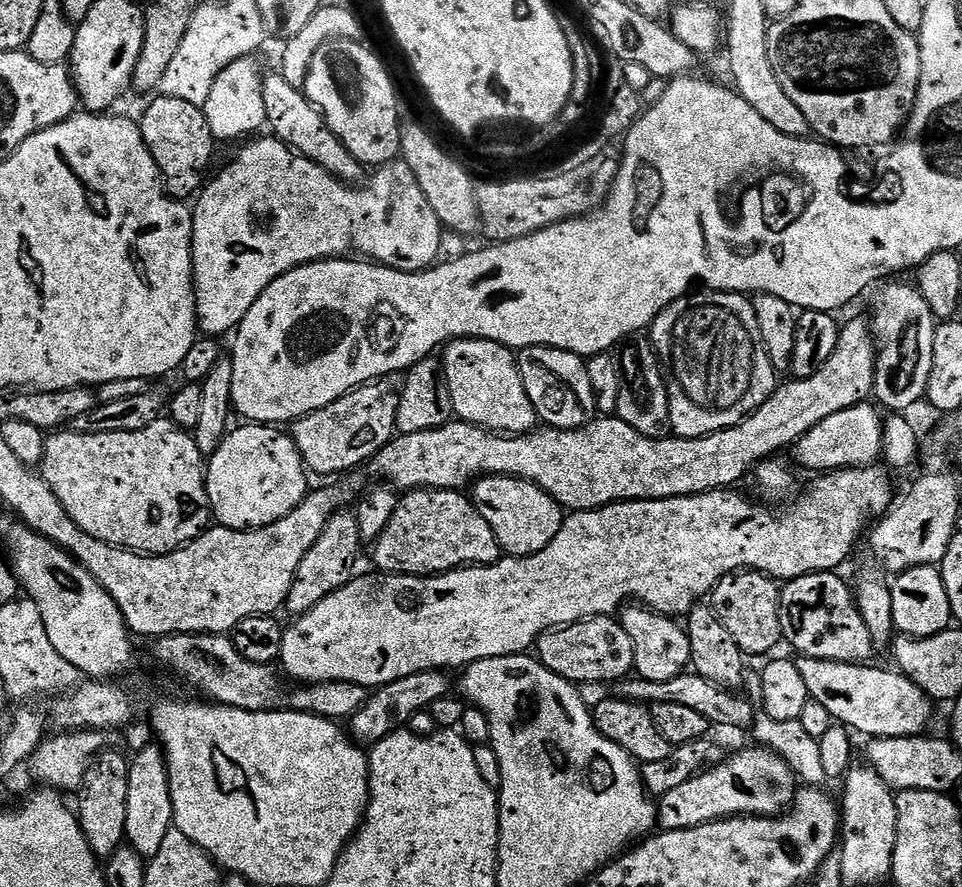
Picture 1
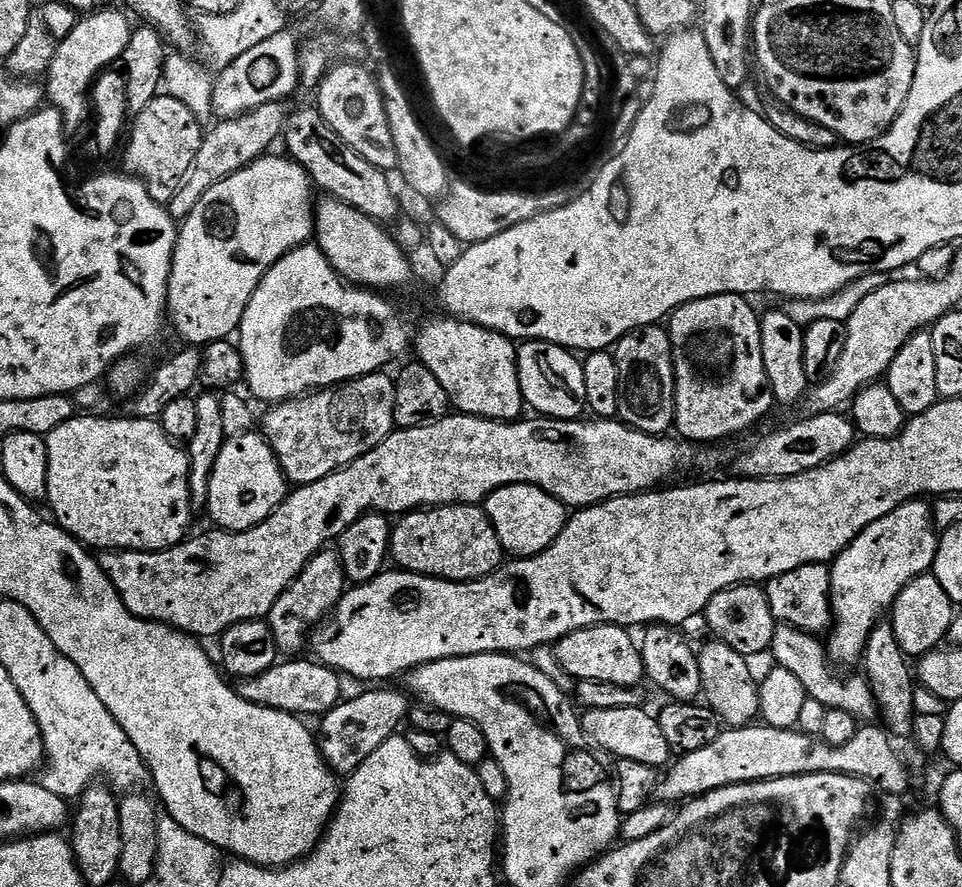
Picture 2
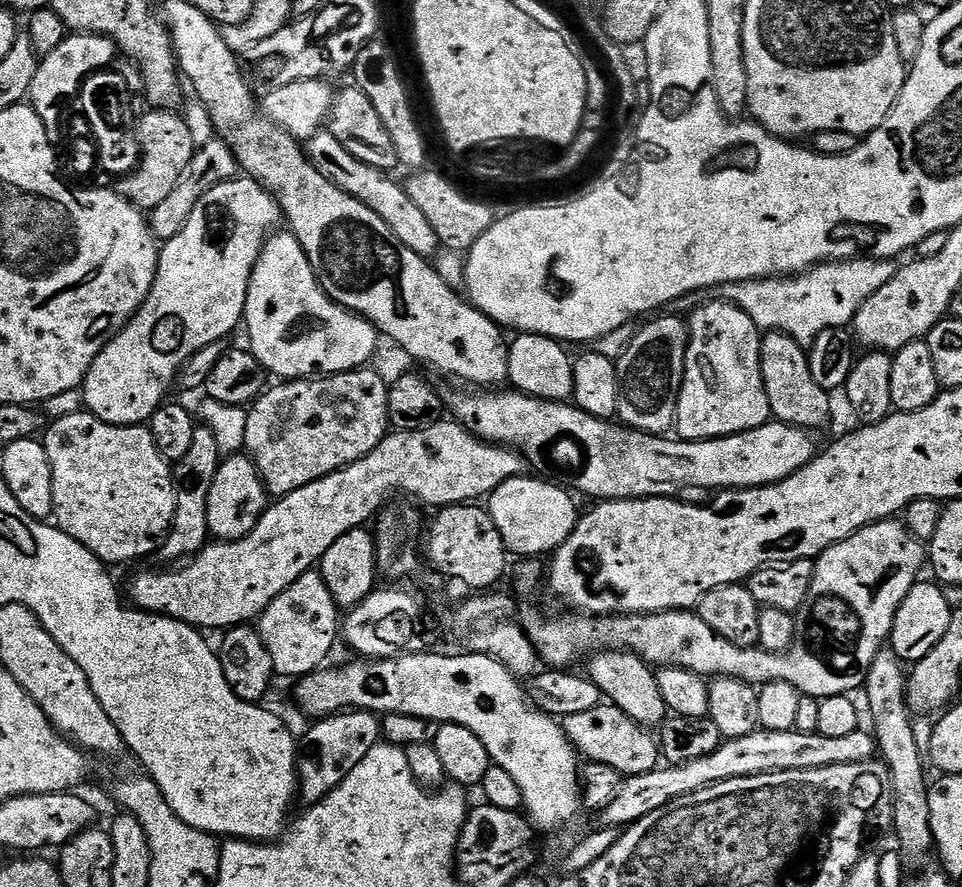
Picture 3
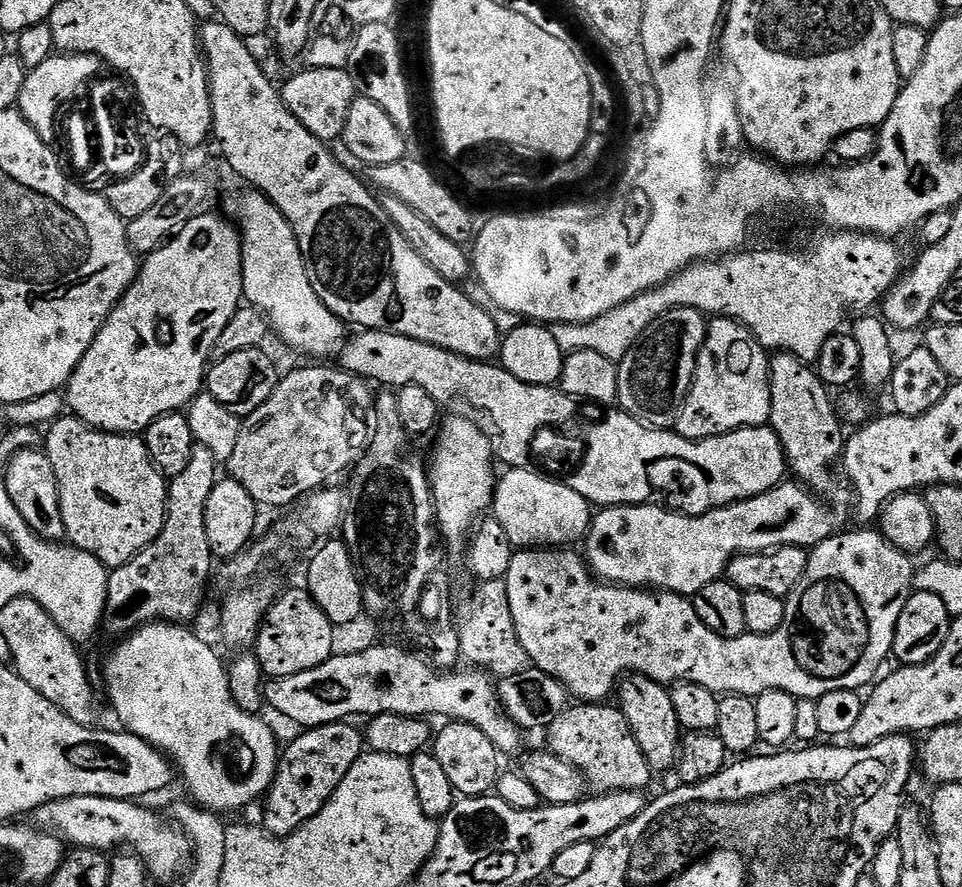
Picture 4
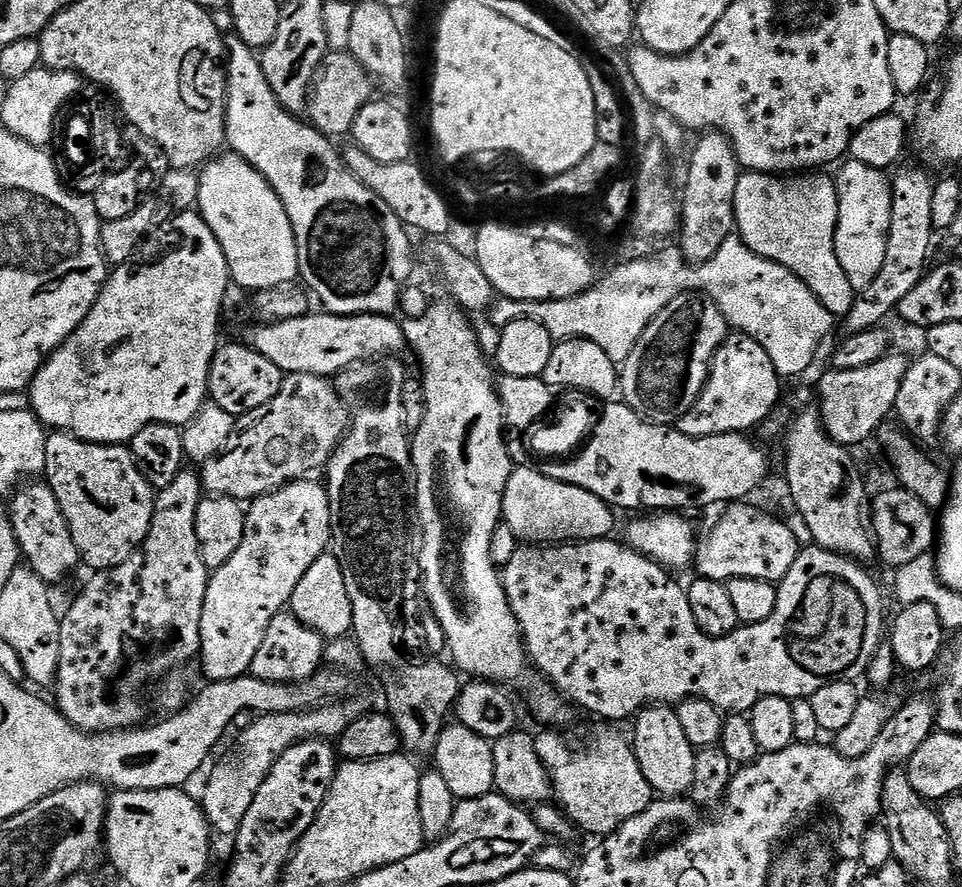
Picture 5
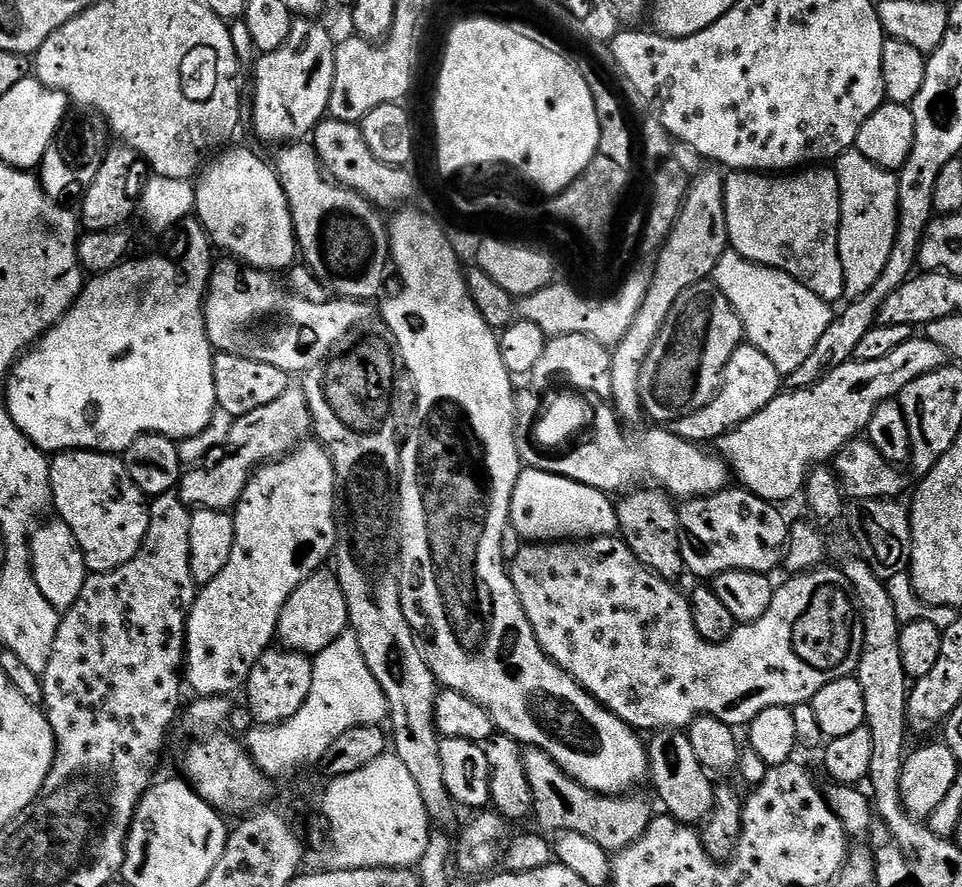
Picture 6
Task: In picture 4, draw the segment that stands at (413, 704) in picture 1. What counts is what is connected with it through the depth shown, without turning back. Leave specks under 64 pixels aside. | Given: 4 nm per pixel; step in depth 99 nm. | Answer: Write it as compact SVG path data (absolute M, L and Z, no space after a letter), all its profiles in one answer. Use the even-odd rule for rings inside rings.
M341 722L301 731L300 737L285 752L283 749L279 753L276 777L268 787L266 799L263 801L263 804L265 803L264 821L262 821L264 831L275 837L294 834L294 830L301 828L307 820L314 818L314 814L318 814L318 810L322 810L322 806L326 806L326 802L332 797L334 790L338 790L342 778L346 778L346 774L350 774L350 766L354 766L354 762L358 762L358 758L366 751L363 731L359 727L356 729L352 724L355 723Z

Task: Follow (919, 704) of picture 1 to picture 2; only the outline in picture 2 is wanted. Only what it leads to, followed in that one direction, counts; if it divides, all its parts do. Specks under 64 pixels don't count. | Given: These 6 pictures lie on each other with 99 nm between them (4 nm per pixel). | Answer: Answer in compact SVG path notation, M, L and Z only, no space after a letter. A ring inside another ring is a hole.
M780 624L774 630L770 656L776 659L773 661L779 667L790 670L790 674L797 676L798 682L802 682L809 700L822 702L822 706L827 709L846 710L846 714L856 717L857 721L871 721L868 719L871 716L875 717L878 709L867 679L860 674L848 676L845 680L840 676L832 676L833 665L826 659L821 641L819 644L816 640L819 639L813 633L803 632L801 628L792 628L789 624Z

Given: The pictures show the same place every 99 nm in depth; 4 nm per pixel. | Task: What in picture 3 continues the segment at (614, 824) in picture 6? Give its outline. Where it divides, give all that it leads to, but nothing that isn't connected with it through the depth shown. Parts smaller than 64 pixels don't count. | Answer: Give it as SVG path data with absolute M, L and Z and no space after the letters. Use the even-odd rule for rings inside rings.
M602 702L594 710L585 710L582 714L570 714L563 717L564 732L572 741L572 747L581 757L592 764L604 764L613 768L621 777L627 778L652 772L662 760L657 737L652 736L647 727L639 724L630 714L611 702Z

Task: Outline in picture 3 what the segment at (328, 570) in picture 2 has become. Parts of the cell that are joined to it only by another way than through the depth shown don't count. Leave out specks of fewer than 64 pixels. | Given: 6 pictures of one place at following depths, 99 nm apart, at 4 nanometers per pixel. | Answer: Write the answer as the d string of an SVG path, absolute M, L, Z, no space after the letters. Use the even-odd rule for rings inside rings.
M313 570L302 574L298 582L286 586L270 606L258 618L258 631L265 643L266 649L270 652L270 659L273 663L273 670L277 677L293 676L299 678L309 676L311 672L321 671L329 663L328 655L336 648L336 636L342 632L342 612L337 608L334 598L330 594L330 586L320 577L319 571Z

